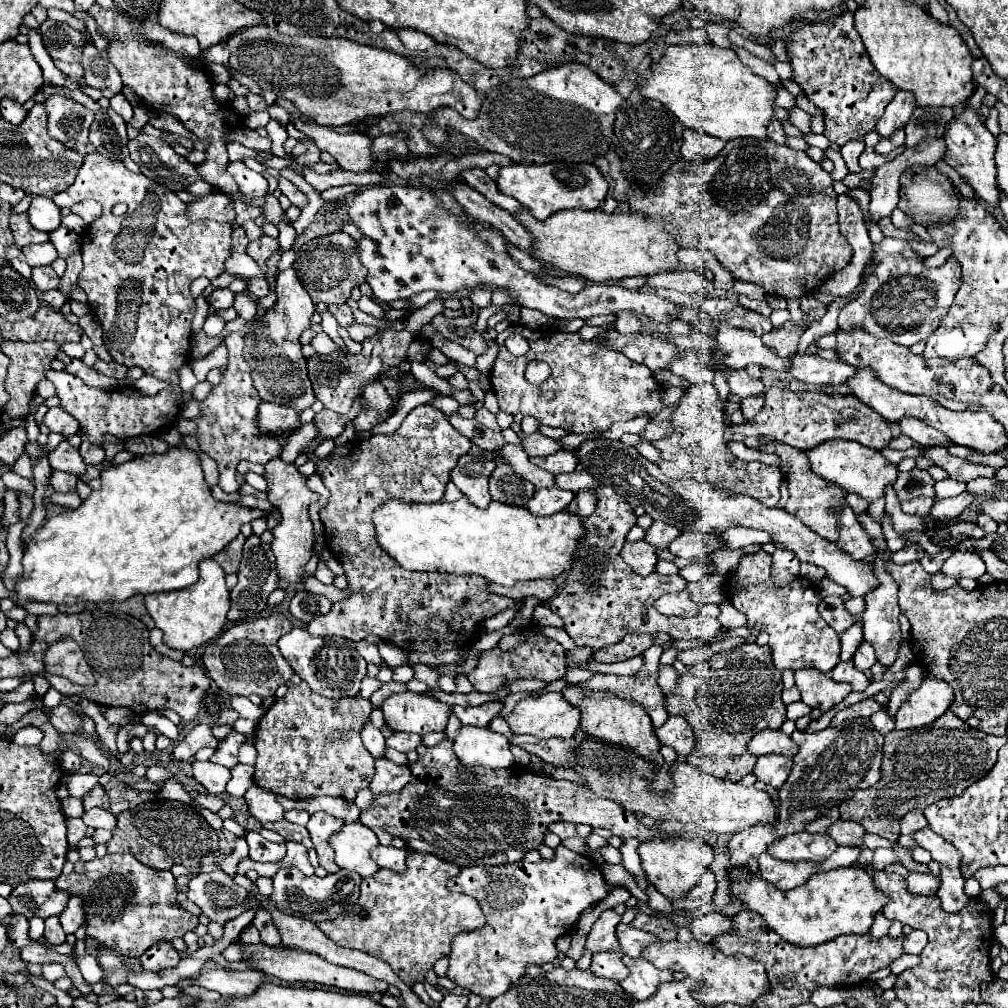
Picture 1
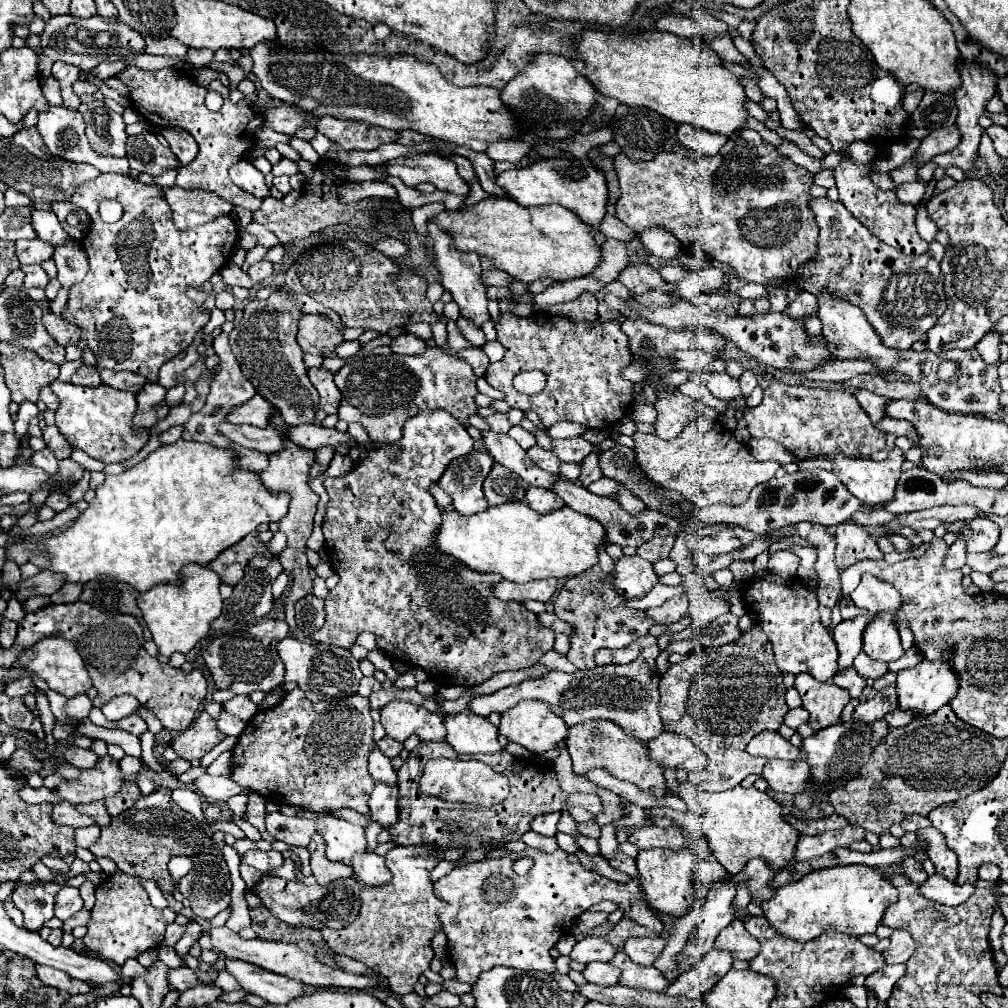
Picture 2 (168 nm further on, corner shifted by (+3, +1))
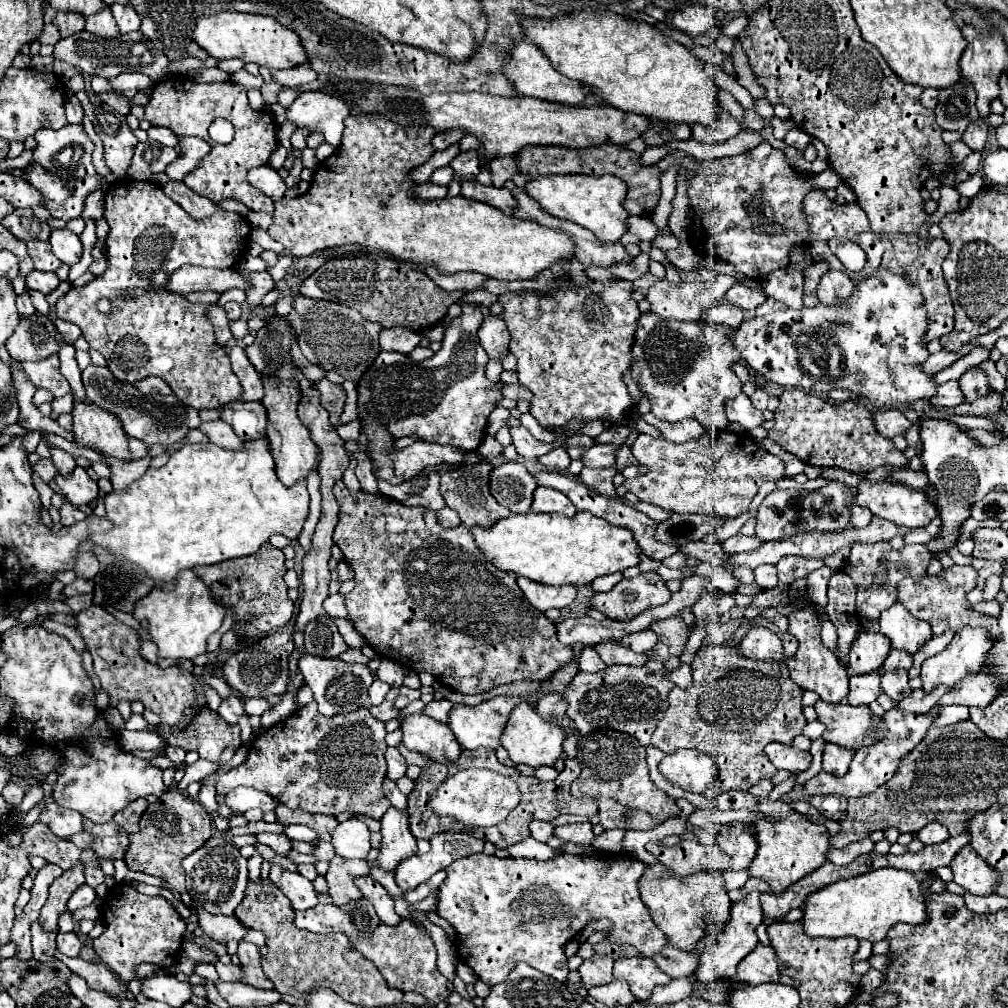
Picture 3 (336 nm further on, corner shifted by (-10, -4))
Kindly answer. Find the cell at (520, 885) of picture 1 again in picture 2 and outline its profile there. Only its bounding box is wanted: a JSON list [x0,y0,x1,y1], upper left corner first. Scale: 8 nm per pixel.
[434,848,662,984]

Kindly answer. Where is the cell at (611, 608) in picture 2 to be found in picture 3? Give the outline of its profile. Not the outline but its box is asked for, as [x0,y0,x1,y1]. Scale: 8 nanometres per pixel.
[579,649,607,673]

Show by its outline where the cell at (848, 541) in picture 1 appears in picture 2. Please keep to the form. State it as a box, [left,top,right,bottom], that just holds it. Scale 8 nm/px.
[836,522,882,568]

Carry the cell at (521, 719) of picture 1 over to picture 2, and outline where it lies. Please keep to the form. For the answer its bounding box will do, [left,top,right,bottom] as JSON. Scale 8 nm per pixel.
[498,700,568,752]

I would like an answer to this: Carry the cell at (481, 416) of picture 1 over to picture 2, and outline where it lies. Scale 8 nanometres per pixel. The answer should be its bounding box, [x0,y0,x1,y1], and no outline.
[486,414,510,432]

